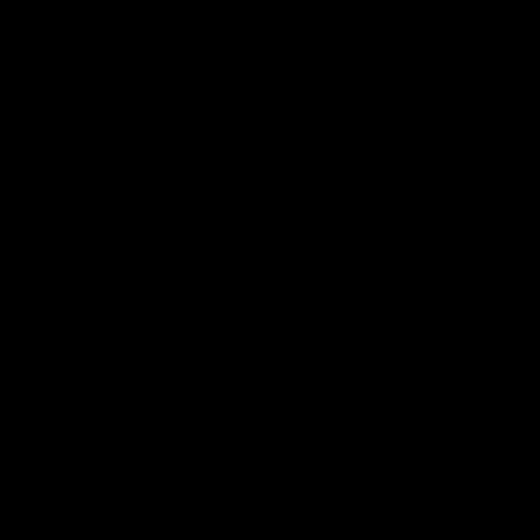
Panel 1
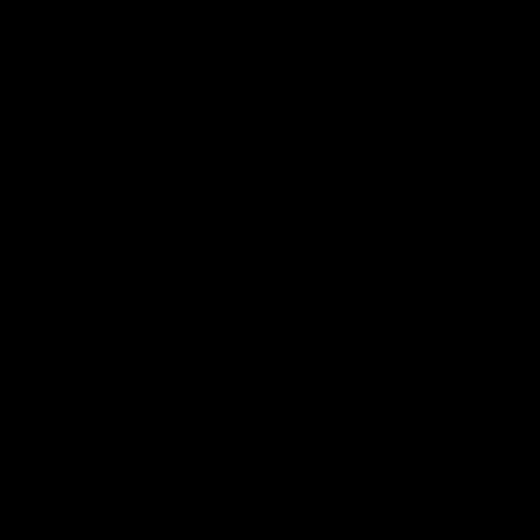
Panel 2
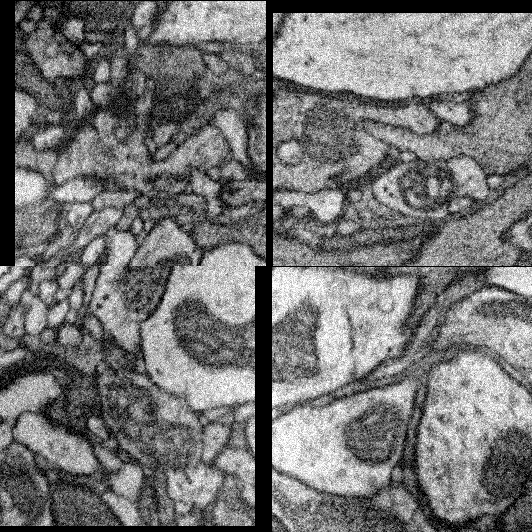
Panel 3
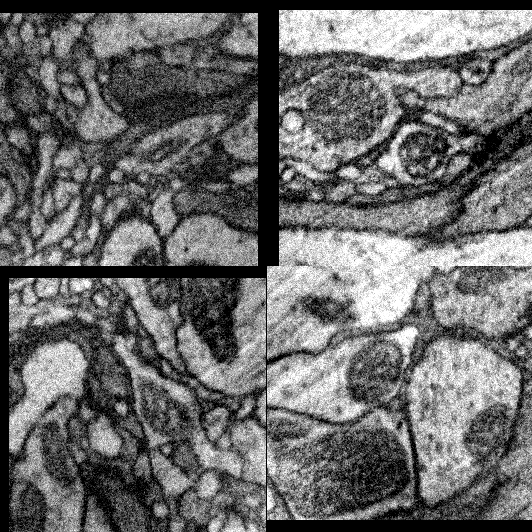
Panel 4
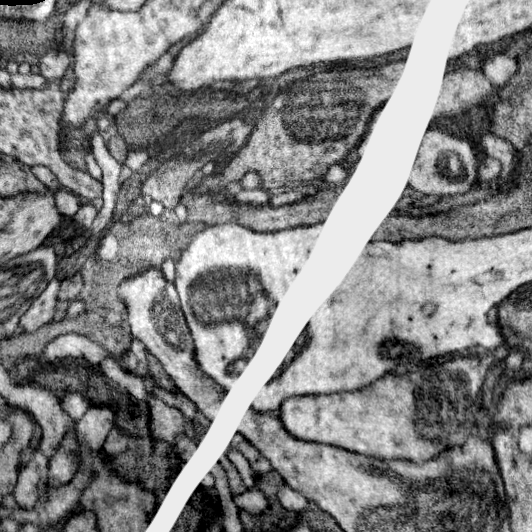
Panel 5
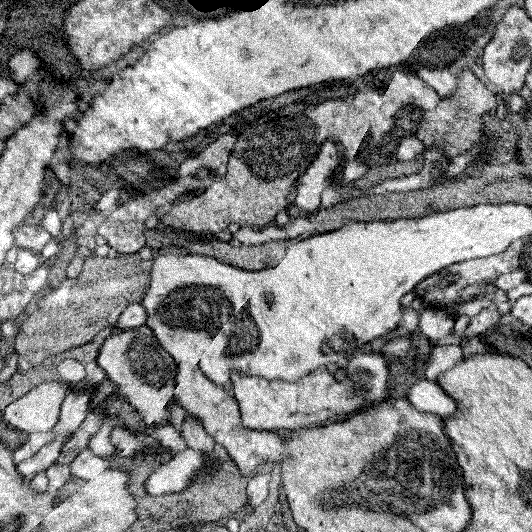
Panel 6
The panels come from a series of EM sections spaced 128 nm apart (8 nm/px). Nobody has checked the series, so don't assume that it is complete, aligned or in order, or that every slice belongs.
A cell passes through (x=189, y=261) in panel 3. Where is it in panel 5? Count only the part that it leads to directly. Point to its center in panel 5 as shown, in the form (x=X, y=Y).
(x=425, y=528)

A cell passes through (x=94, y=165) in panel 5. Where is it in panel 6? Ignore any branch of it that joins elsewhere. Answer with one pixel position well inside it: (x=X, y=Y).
(x=52, y=221)

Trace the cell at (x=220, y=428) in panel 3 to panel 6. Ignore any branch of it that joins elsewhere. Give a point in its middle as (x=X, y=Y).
(x=196, y=435)

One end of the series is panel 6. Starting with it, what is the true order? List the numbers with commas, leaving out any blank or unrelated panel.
6, 5, 4, 3

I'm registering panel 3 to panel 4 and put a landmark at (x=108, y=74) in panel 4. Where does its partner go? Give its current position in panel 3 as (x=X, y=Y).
(x=152, y=88)

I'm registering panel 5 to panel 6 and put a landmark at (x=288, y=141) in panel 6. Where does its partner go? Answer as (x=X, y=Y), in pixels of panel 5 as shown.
(x=345, y=106)

